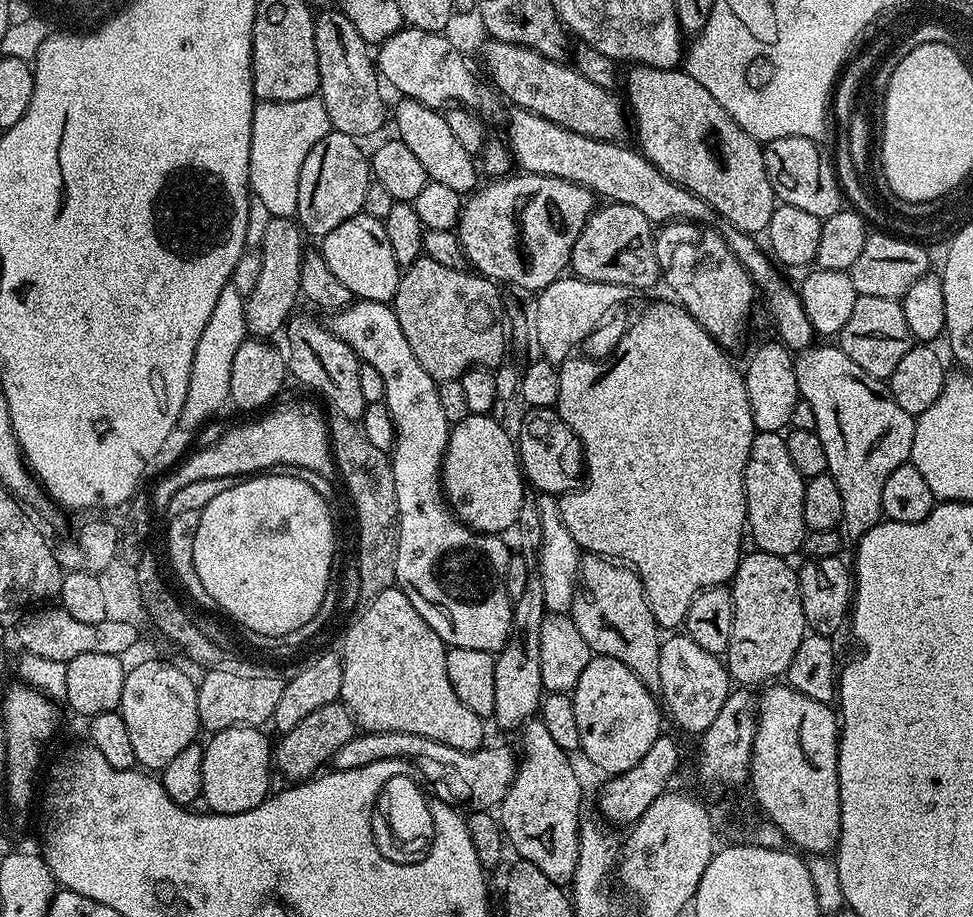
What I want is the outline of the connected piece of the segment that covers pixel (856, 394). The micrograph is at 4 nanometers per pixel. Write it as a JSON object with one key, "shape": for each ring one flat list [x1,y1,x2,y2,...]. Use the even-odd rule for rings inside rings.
{"shape":[[819,346,805,348,795,357,795,362,800,399,808,403,810,410,814,410,816,433,818,434,818,438,822,438,822,447,826,450,826,462,828,463,827,475,834,478,834,482,838,486,838,491,842,493,843,531,846,533,846,536,846,531,848,531,849,541,855,542,861,540,864,533,869,532,875,524,881,523,882,517,884,516,884,511,882,510,882,486,886,486,886,478,890,478,890,474,894,474,894,470,898,470,898,466,907,464,912,459,914,426,916,425,916,421,912,414,902,410,902,407,898,406,897,402,892,400,892,397,886,391,885,385,881,381,875,380,870,374,866,374,866,370,862,370,862,366,850,362,850,358,846,358,846,354,839,346,832,346,832,348,819,348]]}

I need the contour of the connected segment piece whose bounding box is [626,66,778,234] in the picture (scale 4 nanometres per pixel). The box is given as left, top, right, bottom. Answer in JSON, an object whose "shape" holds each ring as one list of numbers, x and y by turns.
{"shape":[[643,66,627,70,626,104,634,121,634,132,636,128,640,135,638,148,644,159,663,176,702,198,717,217,725,216,727,223,739,232,763,233,778,201,770,178,766,178,764,150,758,141,746,134,718,106,714,94,687,70]]}

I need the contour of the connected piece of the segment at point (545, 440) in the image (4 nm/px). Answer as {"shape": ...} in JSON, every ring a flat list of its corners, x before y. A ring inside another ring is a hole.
{"shape":[[534,408,526,412,517,433,517,453,527,483,543,495,561,496,581,487,584,476,583,448,580,440,552,408]]}

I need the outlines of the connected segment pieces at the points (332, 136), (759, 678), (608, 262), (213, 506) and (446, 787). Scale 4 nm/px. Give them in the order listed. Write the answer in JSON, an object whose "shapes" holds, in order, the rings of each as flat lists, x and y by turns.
{"shapes":[[[333,130,326,134,326,138,322,138,322,142,316,143,310,154,306,154,306,162,302,162,302,174,298,174,298,202,294,216,309,237,322,238,330,234,330,230,342,226,346,218,354,218,364,210,364,199,370,183,370,160,366,152,360,149,360,144,357,137]],[[752,550,749,556,748,553,741,555,740,565,732,575,734,630,730,633,726,667,737,685,764,686,783,677,805,638,800,578,797,569,788,563,783,556]],[[608,202,603,206,597,207,593,211,592,217,589,218,586,226,578,234,578,242,574,242,571,271,584,280,616,283,618,286,626,286,633,290,654,287,656,280,658,284,662,276,662,261,656,255,657,233,654,231,654,225,646,218,646,214,634,210,634,206,615,202]],[[253,474,241,479,237,484,225,490,222,494,217,494,206,507,202,509,198,518,198,534,194,534,194,570,206,590,208,600,223,615,231,616,233,621,241,629,249,628,256,632,257,637,261,636,282,636,288,635,292,630,310,621,318,613,322,604,323,595,326,593,328,580,333,579,332,555,336,552,336,544,332,541,332,512,329,501,322,498,322,494,317,494,311,486,306,486,306,482,298,482,295,474,284,474,288,476,276,476,280,474]],[[361,731,352,736,350,742,346,742,346,746,338,746,330,764,335,771,341,772,358,770,358,766,370,766,370,762,409,760,417,768,415,771,419,779,427,785,435,799,444,804,459,806,461,809,473,808,476,812,484,812,487,808,499,809,504,795,514,782,518,767,517,753,512,753,508,748,488,747,481,746,473,752,460,752,454,746,431,740,422,734]]]}

